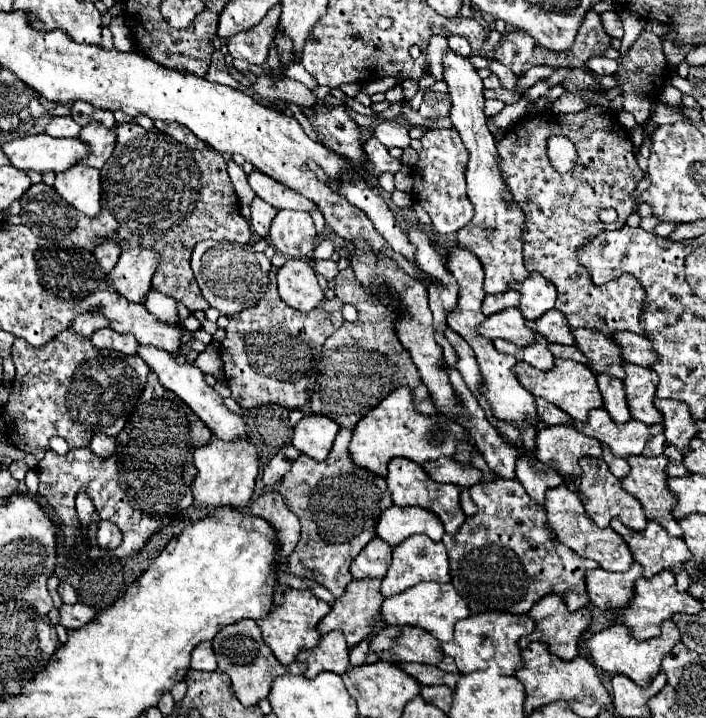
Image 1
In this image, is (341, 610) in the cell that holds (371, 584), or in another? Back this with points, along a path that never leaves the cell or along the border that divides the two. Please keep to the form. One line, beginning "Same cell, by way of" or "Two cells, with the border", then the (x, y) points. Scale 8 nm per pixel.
Same cell, by way of (364, 586)

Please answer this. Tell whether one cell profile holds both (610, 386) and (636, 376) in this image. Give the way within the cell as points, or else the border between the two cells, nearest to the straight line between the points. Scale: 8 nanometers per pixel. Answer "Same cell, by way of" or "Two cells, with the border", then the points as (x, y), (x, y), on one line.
Two cells, with the border (623, 381), (623, 386), (625, 387), (625, 396), (627, 399), (631, 419)

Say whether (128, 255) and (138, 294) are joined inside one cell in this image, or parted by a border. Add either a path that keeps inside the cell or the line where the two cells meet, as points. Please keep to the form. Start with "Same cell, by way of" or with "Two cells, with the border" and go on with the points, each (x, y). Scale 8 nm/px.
Same cell, by way of (131, 275)

